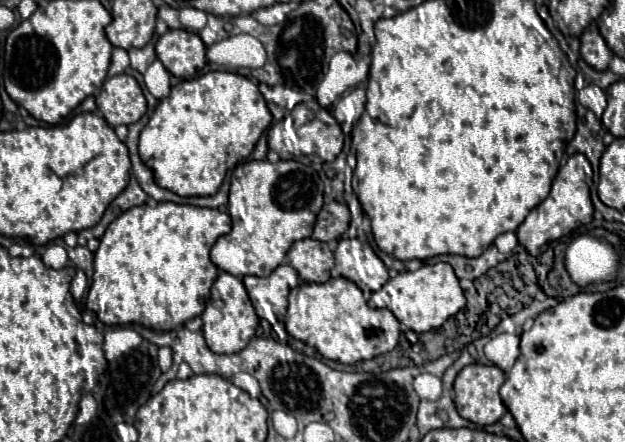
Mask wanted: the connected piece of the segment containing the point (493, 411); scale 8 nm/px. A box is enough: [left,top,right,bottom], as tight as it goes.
[454,365,506,425]

